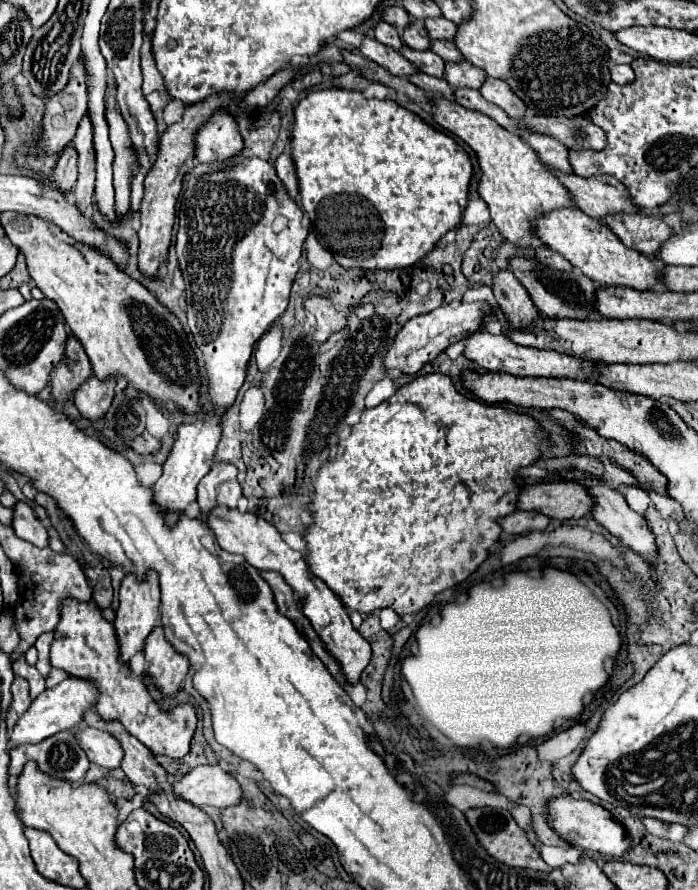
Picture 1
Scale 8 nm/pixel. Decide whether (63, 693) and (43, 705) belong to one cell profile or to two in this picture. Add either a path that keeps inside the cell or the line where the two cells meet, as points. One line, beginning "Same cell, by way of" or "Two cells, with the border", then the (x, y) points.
Same cell, by way of (53, 699)

